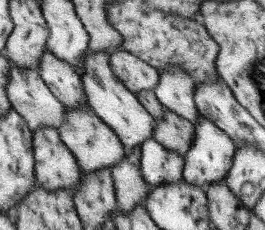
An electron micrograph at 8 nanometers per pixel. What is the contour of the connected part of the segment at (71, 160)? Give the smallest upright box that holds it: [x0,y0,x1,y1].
[32,125,82,191]

